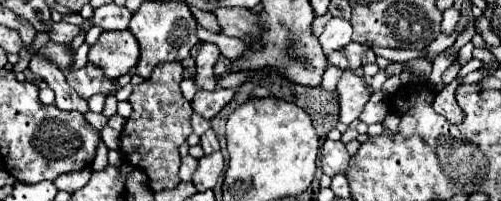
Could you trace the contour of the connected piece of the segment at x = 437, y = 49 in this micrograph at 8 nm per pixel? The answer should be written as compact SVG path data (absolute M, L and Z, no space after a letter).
M452 32L452 34L440 34L440 36L438 36L430 46L428 46L428 56L426 56L426 60L432 62L432 58L434 58L436 54L440 54L442 50L454 46L456 38L458 38L458 32Z

